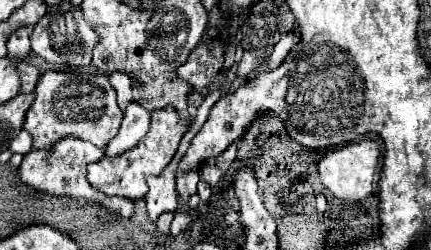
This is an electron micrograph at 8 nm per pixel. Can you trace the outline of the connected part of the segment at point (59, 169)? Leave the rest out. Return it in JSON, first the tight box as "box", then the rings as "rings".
{"box":[18,139,134,217],"rings":[[[62,139],[60,141],[60,159],[52,159],[50,163],[46,163],[44,151],[30,151],[28,155],[24,155],[22,165],[18,167],[18,177],[24,185],[28,185],[36,191],[42,191],[48,195],[68,195],[74,199],[90,199],[110,211],[116,211],[122,217],[130,217],[134,211],[134,201],[126,201],[122,197],[106,197],[104,193],[98,193],[98,189],[94,189],[86,181],[86,167],[94,161],[100,161],[102,157],[104,157],[104,151],[92,143],[86,143],[80,139]]]}

